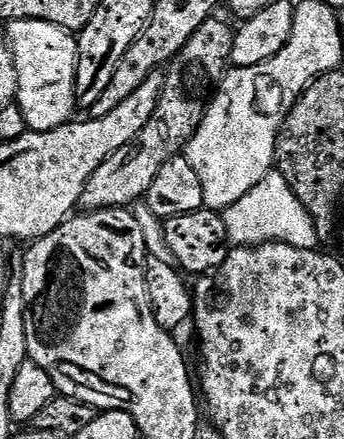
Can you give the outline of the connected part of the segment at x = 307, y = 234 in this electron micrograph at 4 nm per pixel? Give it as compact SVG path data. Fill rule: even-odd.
M280 173L263 177L263 181L259 181L251 193L247 193L247 197L239 197L239 201L235 201L235 205L231 205L223 214L230 244L258 247L261 243L286 243L295 245L295 249L318 250L317 225Z

